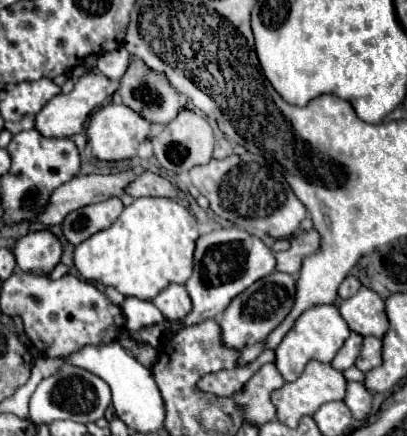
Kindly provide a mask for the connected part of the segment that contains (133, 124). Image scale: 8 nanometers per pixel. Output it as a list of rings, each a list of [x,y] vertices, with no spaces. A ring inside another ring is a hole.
[[[109,103],[95,111],[91,115],[89,127],[87,127],[87,141],[91,143],[93,155],[103,161],[119,161],[119,159],[129,159],[137,155],[137,147],[149,137],[151,123],[141,117],[137,111],[129,109],[127,105],[117,105]]]

